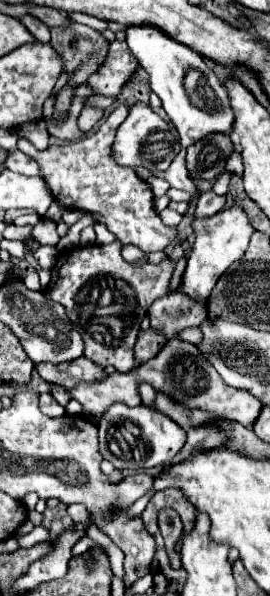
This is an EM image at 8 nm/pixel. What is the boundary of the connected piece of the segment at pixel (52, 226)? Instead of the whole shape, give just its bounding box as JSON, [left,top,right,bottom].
[32,218,60,246]

